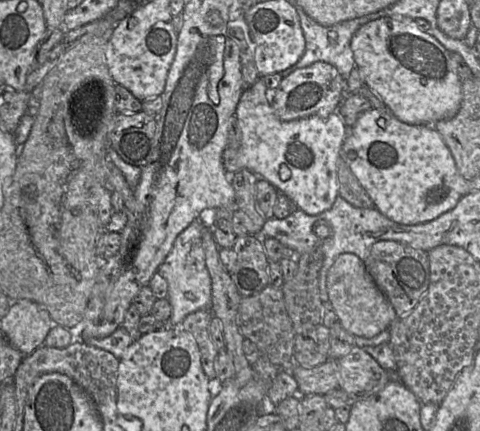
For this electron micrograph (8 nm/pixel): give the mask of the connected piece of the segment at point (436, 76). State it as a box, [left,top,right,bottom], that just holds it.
[351,16,462,125]

